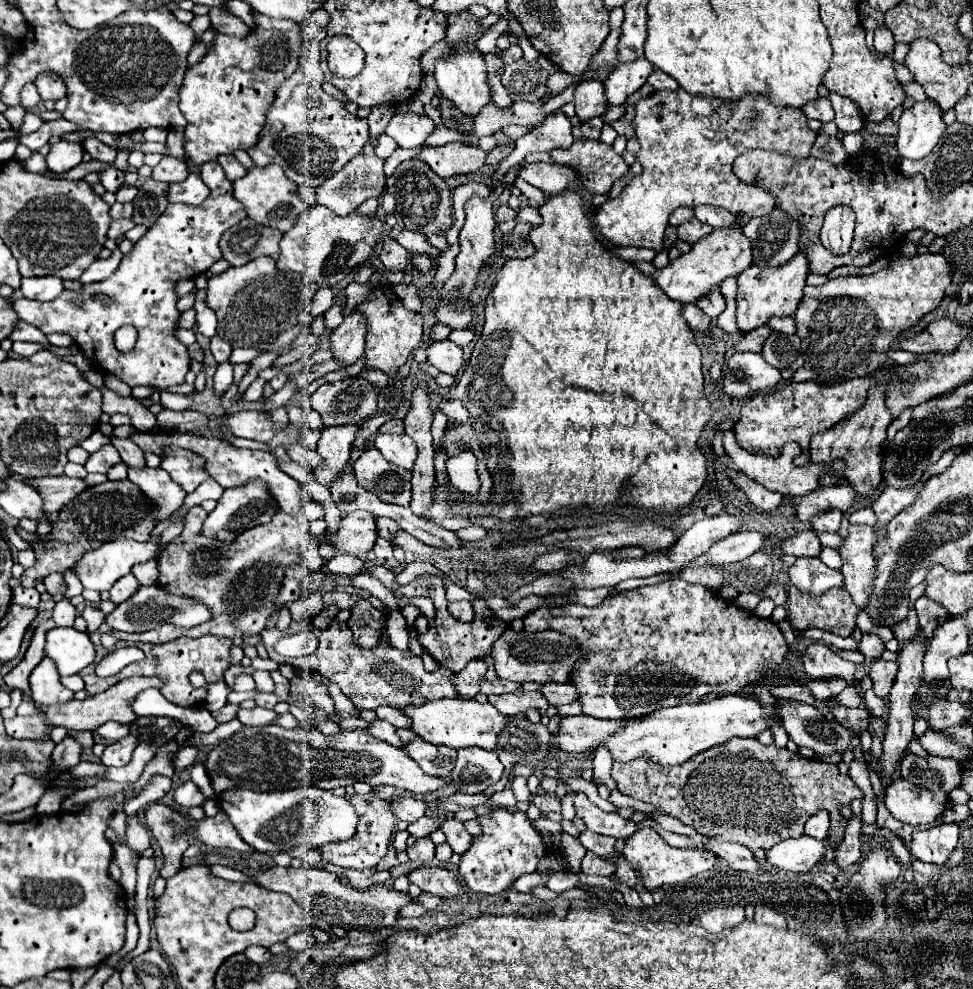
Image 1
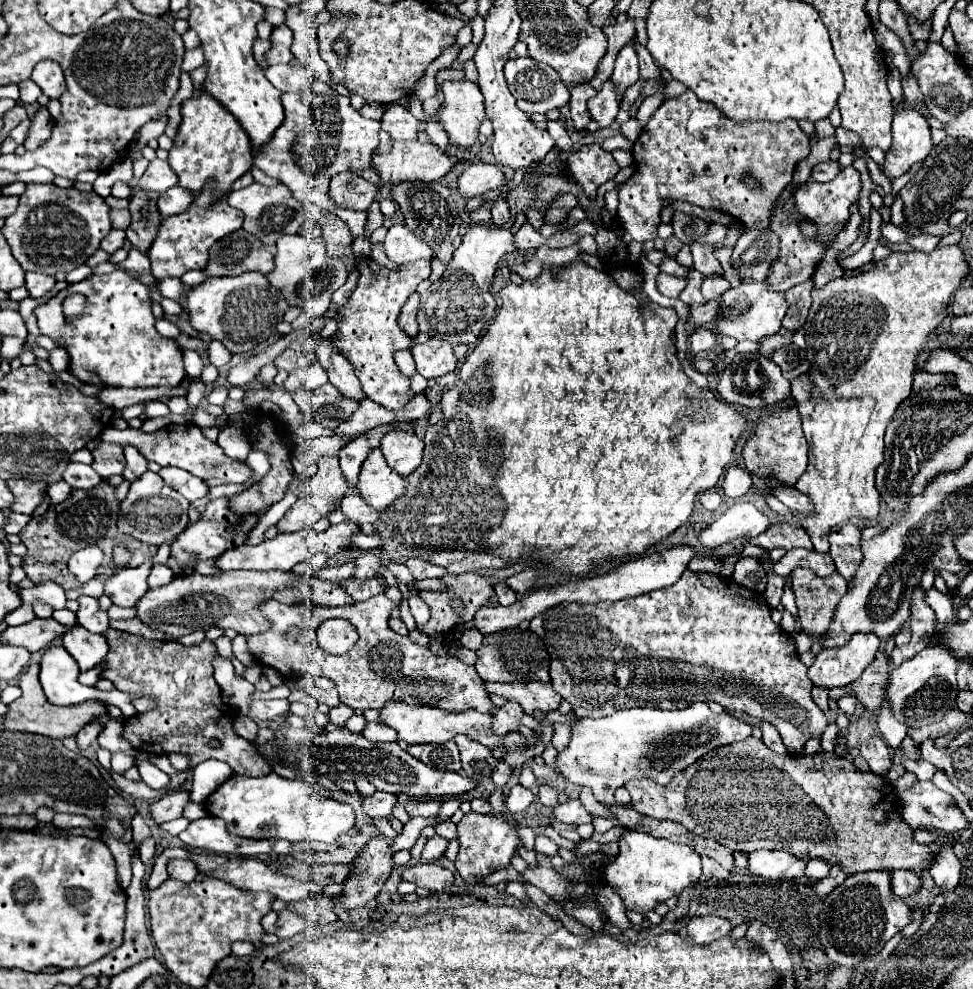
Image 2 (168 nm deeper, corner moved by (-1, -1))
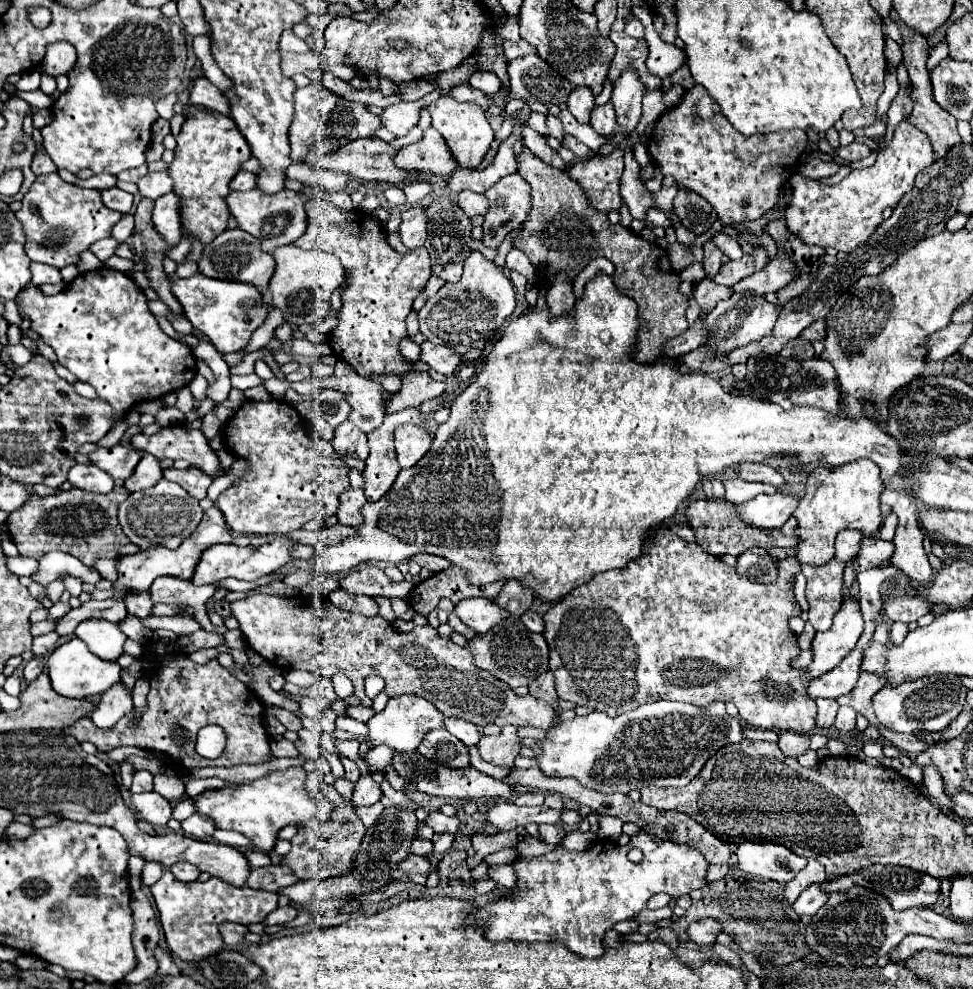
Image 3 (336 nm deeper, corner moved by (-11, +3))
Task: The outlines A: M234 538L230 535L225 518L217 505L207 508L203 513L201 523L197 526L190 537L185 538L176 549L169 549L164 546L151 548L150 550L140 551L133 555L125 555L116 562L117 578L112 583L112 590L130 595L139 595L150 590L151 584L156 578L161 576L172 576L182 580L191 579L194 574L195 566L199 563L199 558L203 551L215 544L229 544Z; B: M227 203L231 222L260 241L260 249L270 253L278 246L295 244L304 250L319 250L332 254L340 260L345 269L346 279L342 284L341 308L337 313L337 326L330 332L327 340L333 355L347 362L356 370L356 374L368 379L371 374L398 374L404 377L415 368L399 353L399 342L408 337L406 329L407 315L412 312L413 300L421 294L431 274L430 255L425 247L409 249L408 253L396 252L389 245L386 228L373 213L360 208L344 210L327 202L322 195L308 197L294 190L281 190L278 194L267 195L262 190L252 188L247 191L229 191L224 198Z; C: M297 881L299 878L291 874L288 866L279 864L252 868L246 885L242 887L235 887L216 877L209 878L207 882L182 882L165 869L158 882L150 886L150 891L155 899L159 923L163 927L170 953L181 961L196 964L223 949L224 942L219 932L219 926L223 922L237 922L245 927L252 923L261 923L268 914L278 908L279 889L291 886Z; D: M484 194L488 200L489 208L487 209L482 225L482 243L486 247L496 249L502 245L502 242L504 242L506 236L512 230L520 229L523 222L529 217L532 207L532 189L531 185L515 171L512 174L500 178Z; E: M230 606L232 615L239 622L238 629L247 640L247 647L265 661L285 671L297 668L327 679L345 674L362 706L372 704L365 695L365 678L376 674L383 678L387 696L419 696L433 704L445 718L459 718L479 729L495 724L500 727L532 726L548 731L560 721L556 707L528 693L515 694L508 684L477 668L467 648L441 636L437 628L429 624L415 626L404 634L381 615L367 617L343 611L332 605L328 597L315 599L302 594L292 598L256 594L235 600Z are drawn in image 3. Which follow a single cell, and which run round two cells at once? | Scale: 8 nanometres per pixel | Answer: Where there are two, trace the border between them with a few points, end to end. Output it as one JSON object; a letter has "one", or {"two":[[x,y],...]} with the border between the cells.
{"A":"one","B":{"two":[[309,198],[304,204],[306,227],[294,243]]},"C":{"two":[[246,886],[262,890],[277,892]]},"D":"one","E":"one"}

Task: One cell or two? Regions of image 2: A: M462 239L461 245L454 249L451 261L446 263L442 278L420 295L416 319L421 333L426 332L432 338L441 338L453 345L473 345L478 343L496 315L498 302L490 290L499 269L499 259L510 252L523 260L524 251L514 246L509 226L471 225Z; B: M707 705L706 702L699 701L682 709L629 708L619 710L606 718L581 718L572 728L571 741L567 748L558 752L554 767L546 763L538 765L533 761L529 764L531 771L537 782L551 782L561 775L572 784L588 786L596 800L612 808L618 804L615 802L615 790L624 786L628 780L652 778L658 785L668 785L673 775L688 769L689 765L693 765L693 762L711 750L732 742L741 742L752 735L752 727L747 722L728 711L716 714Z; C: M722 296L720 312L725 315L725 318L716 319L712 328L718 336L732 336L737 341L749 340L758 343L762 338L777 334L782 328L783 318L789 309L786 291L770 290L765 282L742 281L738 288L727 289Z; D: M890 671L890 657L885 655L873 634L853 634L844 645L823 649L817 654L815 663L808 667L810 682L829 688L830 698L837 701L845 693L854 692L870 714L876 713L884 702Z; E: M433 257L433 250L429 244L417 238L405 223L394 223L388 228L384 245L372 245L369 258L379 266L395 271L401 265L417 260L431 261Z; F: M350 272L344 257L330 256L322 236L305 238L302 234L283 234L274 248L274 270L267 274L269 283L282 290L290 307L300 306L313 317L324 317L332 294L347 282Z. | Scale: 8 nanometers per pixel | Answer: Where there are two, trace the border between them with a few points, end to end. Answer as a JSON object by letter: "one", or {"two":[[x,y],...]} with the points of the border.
{"A":"one","B":"one","C":"one","D":{"two":[[881,649],[874,655],[872,661],[859,677],[843,686],[834,686],[829,689]]},"E":{"two":[[384,245],[386,257],[400,266]]},"F":"one"}

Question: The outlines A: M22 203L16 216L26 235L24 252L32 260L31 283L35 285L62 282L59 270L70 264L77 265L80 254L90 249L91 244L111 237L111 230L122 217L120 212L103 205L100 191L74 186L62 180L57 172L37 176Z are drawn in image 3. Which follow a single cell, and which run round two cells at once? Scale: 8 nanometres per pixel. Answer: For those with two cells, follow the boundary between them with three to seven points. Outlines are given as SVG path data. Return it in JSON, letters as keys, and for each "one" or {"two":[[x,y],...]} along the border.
{"A":{"two":[[31,261],[53,265],[59,269]]}}

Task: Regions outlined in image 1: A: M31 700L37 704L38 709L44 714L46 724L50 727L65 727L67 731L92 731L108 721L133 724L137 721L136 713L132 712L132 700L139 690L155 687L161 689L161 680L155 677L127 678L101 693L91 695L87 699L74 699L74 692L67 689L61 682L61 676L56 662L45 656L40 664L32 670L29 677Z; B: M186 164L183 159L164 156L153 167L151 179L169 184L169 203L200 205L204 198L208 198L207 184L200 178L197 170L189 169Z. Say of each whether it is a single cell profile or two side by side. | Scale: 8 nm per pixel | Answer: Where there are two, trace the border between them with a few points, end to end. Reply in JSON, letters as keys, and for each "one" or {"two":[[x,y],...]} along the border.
{"A":{"two":[[73,698],[61,703],[37,705]]},"B":{"two":[[191,170],[182,180],[169,184]]}}

